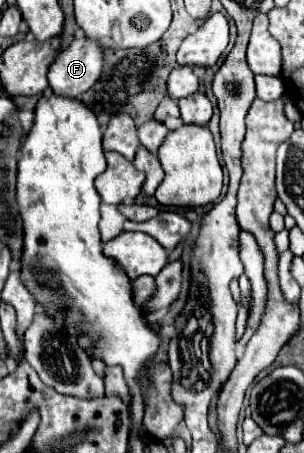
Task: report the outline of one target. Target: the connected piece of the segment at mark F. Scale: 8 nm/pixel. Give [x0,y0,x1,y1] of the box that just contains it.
[49,39,103,97]

